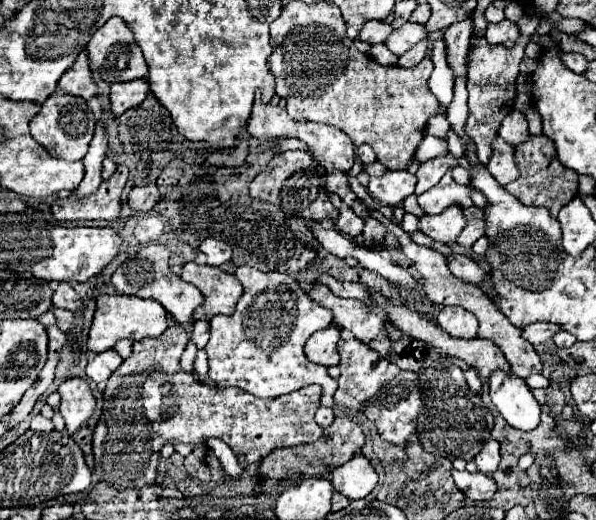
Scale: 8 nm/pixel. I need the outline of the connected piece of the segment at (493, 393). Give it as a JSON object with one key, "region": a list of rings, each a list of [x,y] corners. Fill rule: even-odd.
{"region":[[[504,370],[490,374],[490,398],[504,420],[520,430],[532,430],[540,422],[540,404],[524,378]]]}

